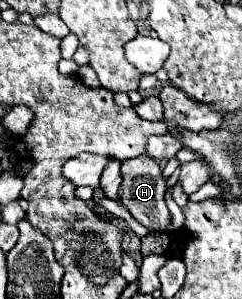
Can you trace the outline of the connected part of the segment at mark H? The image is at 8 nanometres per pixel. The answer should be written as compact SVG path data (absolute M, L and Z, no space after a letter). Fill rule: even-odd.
M139 155L135 159L125 159L121 163L121 187L119 187L119 199L129 209L129 213L143 223L145 227L153 231L165 231L169 225L169 209L165 205L165 181L161 177L161 167L157 161L153 161L149 155Z

